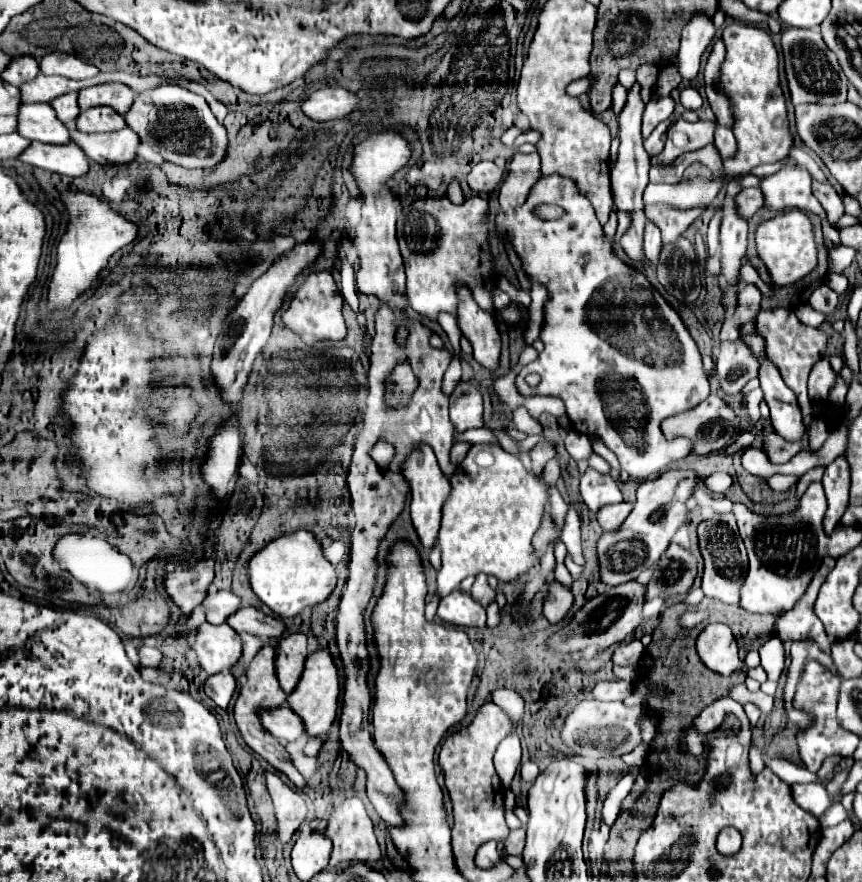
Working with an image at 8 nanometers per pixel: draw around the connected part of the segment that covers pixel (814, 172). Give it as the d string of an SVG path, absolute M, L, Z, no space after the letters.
M794 145L789 151L789 157L791 157L795 162L803 165L808 169L813 177L819 182L828 183L827 178L825 177L824 173L816 163L813 158L813 155L800 148L799 146Z

